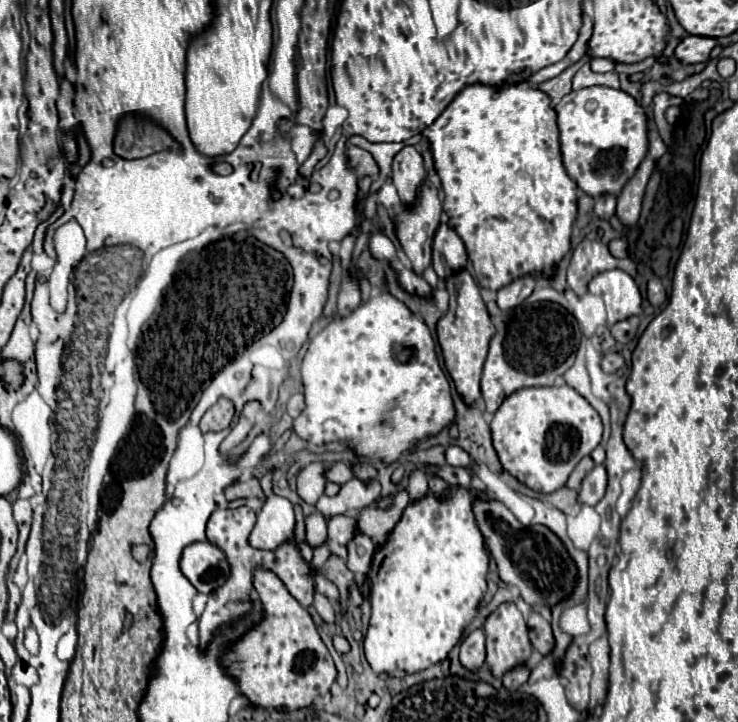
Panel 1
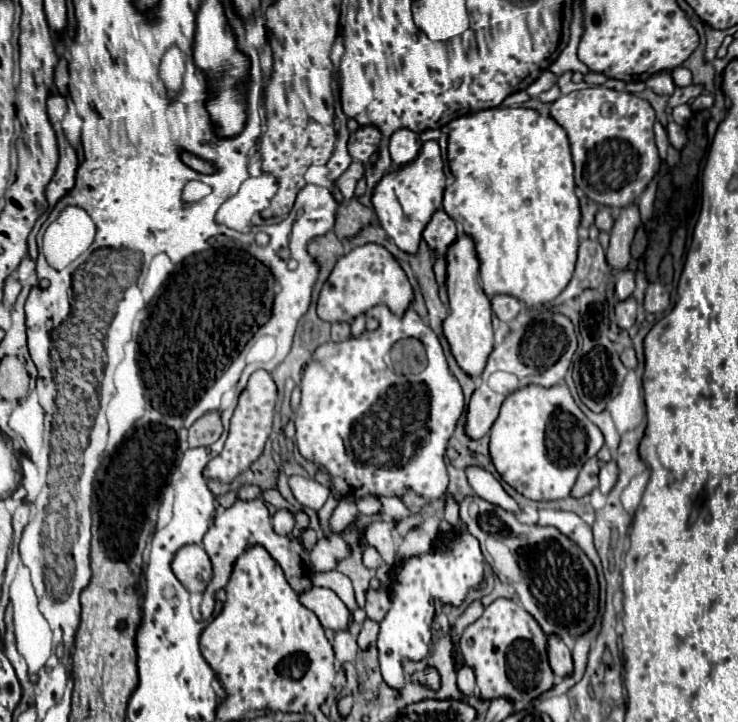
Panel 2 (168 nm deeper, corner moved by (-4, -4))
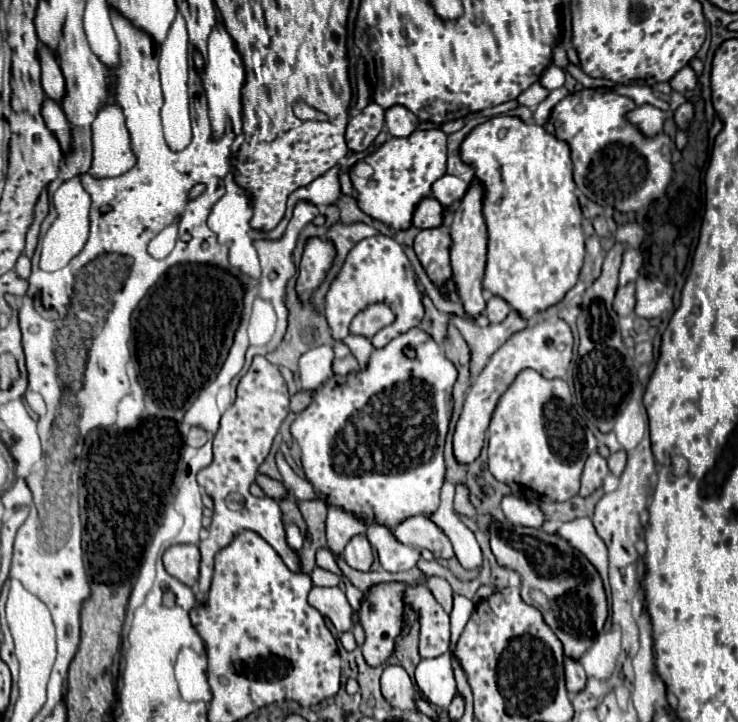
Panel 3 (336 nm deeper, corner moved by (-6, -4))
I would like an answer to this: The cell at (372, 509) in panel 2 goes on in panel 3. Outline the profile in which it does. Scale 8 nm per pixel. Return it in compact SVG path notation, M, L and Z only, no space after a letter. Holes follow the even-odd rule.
M410 517L392 529L392 533L406 545L432 551L437 559L450 559L455 555L446 533L428 517Z

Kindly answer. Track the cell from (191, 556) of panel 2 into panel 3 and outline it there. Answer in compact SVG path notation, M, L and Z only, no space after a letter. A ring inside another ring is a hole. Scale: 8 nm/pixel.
M172 545L166 549L164 569L182 581L188 587L196 587L198 581L198 567L200 567L200 551L196 545Z

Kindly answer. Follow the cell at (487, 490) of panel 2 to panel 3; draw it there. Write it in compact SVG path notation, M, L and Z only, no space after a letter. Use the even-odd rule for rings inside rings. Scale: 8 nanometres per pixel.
M508 495L508 501L502 501L502 513L512 525L520 525L520 527L540 529L546 521L546 517L538 505L526 501L526 499L514 497L514 495Z

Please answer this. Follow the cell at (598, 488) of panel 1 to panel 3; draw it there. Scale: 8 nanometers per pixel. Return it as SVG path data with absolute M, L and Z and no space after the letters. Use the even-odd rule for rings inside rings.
M616 451L608 457L608 467L614 475L620 475L626 467L626 451Z

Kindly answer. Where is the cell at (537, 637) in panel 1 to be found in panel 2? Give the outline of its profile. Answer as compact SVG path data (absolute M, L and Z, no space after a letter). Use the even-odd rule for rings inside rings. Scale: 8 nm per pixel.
M552 633L546 637L548 641L548 663L558 677L566 677L572 673L572 655L570 649L564 645L564 641Z

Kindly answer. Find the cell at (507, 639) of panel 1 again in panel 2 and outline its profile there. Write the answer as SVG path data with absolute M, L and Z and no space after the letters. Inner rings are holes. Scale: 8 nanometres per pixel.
M496 599L482 617L468 625L460 639L466 665L474 665L482 697L496 699L508 695L514 703L530 701L554 685L552 669L546 661L546 637L530 613L516 601Z

